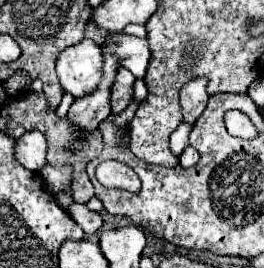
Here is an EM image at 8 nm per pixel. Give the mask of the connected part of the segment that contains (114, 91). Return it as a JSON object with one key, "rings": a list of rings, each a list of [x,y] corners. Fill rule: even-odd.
{"rings":[[[118,67],[116,69],[116,79],[110,87],[110,113],[118,115],[130,105],[132,85],[134,85],[134,75],[128,69]]]}

